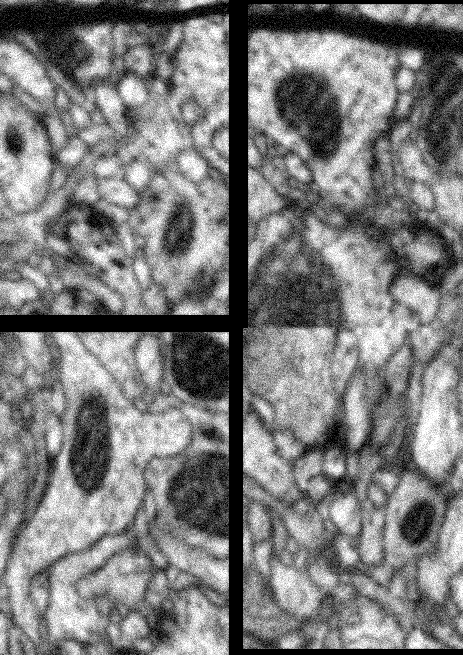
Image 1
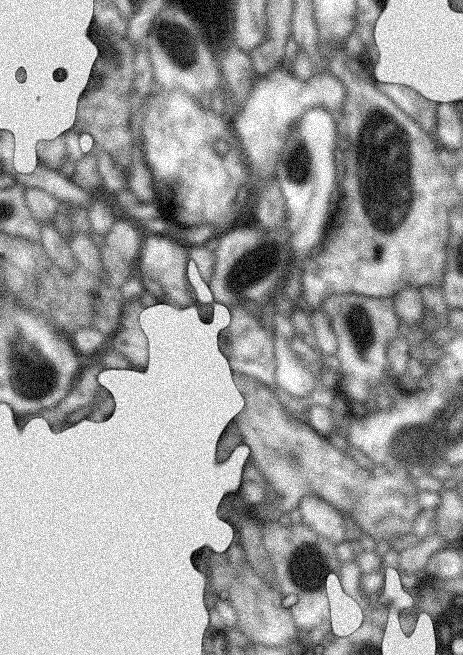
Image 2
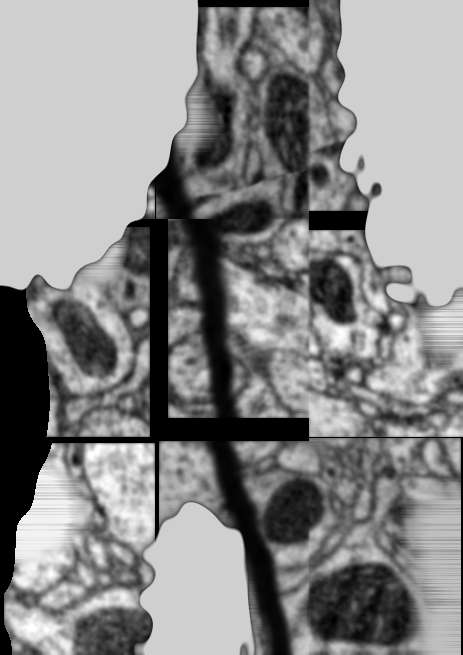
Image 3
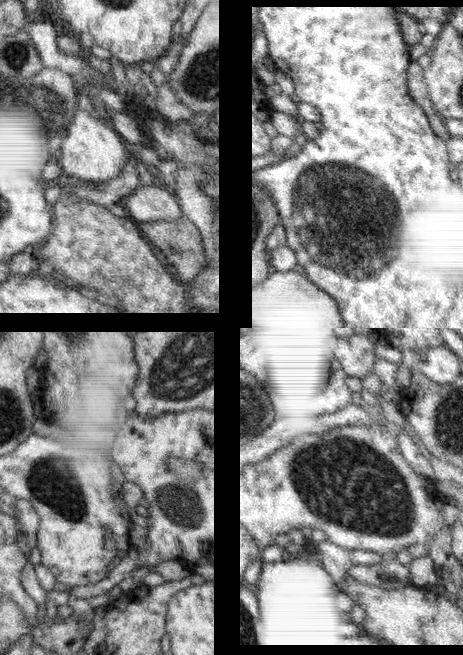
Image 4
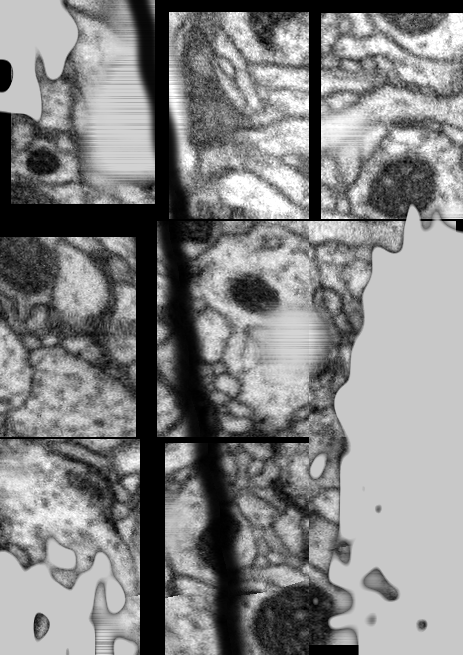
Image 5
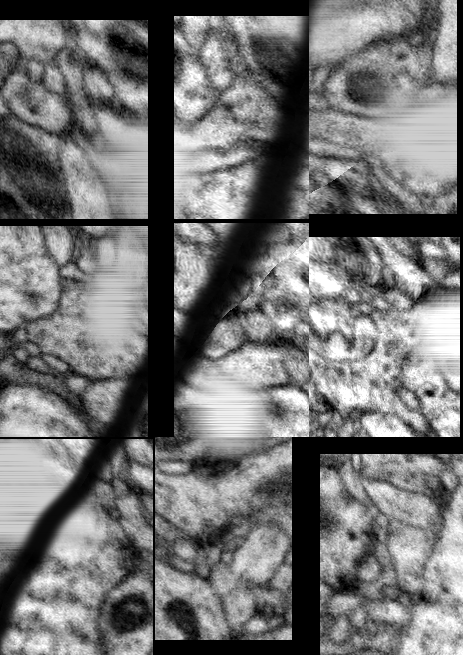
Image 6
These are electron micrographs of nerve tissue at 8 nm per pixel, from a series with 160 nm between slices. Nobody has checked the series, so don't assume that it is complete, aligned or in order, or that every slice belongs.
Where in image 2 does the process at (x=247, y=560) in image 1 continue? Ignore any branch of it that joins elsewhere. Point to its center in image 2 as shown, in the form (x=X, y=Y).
(x=5, y=208)

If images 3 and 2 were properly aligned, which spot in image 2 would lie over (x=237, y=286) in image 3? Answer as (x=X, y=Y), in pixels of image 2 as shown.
(x=251, y=330)

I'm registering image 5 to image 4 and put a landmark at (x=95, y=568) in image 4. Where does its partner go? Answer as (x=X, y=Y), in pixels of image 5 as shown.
(x=291, y=383)

